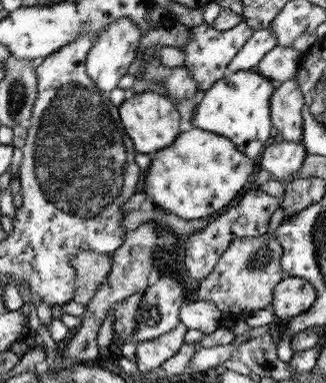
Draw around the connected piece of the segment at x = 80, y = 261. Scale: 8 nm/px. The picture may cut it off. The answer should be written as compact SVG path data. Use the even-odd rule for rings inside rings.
M81 250L69 263L77 271L76 294L73 300L86 306L98 287L105 282L111 269L111 262L106 255L93 250Z

